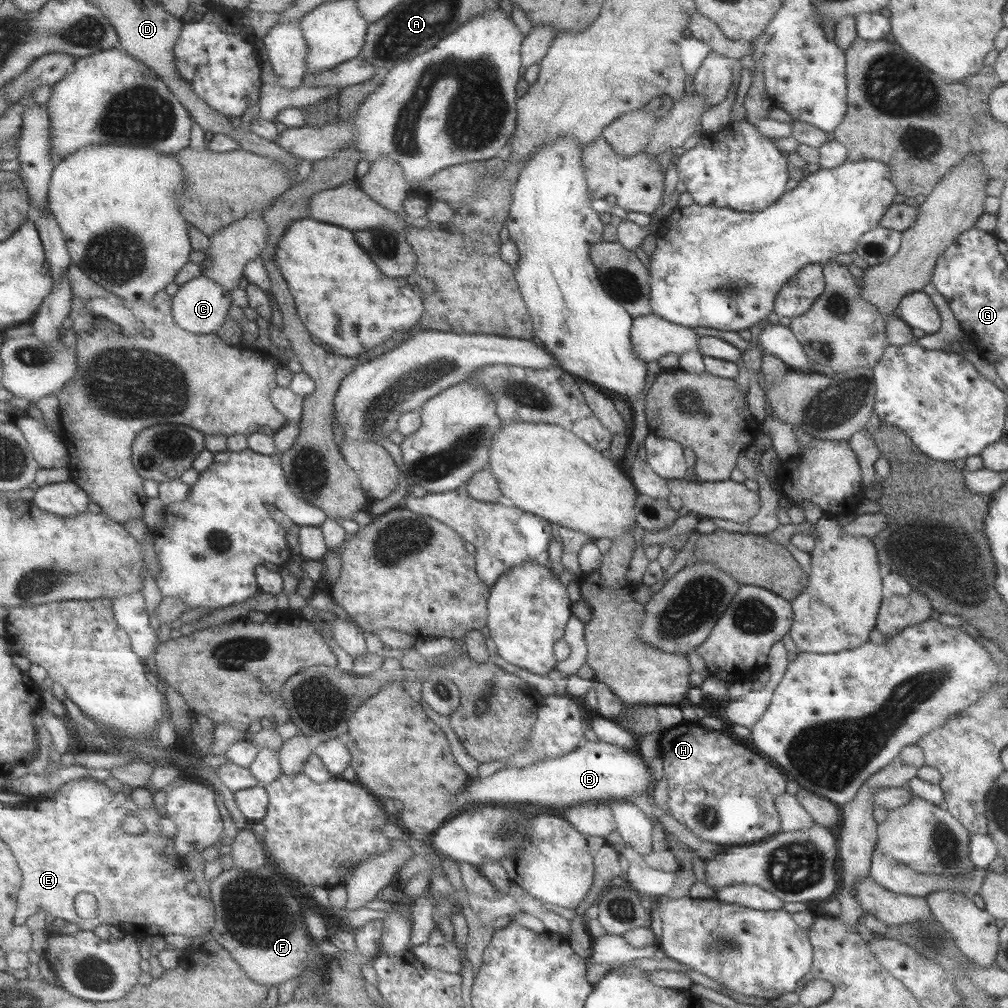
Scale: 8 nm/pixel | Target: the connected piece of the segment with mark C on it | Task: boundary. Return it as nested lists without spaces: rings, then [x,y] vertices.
[[[199,274],[199,278],[182,284],[174,295],[174,317],[179,325],[194,334],[209,335],[223,328],[230,318],[233,294],[216,280]]]

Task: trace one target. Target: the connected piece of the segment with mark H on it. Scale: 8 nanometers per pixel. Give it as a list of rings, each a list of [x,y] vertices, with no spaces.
[[[696,720],[682,722],[661,733],[658,757],[662,759],[662,772],[668,780],[666,807],[670,816],[701,840],[723,848],[756,843],[780,831],[780,820],[774,802],[780,794],[785,793],[786,775],[741,741],[705,728]]]

